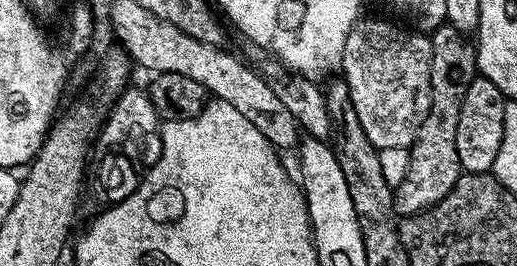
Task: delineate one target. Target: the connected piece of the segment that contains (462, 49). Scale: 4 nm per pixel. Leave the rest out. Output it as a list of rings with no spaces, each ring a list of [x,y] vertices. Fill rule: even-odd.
[[[443,23],[430,36],[430,110],[408,149],[408,169],[406,178],[393,191],[394,210],[397,217],[413,216],[425,212],[430,206],[442,202],[446,194],[458,182],[462,174],[458,162],[458,114],[462,114],[462,98],[470,82],[476,79],[476,45],[465,33],[458,31],[453,24]]]

